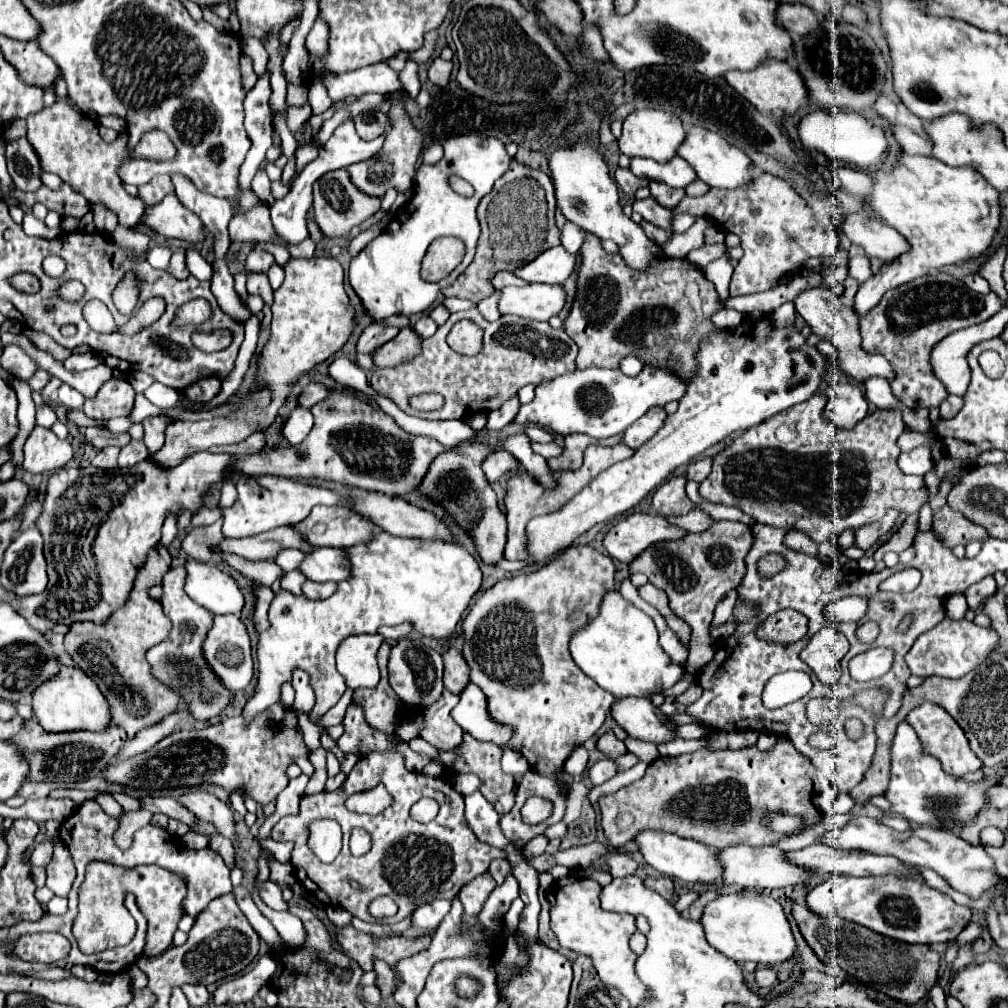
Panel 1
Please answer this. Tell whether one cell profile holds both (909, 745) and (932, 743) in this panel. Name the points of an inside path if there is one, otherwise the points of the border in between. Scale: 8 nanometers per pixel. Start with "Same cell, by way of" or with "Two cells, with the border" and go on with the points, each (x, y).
Two cells, with the border (906, 721), (915, 729), (922, 744), (922, 751), (937, 759), (938, 763), (941, 763), (941, 768), (947, 774), (952, 774), (959, 778)

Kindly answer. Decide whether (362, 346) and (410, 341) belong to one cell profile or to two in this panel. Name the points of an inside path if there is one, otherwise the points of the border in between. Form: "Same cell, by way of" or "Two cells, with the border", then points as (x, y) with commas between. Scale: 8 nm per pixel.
Two cells, with the border (372, 355), (379, 346), (397, 336), (400, 330)

